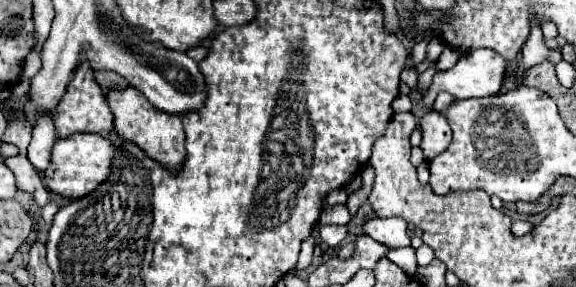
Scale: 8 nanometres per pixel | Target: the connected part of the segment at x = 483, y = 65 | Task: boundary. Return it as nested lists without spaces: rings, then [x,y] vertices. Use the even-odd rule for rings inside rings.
[[[475,50],[475,52],[471,52],[471,54],[463,54],[453,68],[443,70],[443,72],[437,72],[437,74],[433,76],[431,86],[429,86],[425,92],[421,92],[421,94],[423,94],[423,102],[431,108],[439,92],[449,92],[449,94],[451,94],[453,98],[457,98],[457,100],[493,96],[493,94],[497,94],[499,88],[501,88],[505,68],[507,68],[507,62],[505,62],[497,52],[493,52],[493,50]]]

